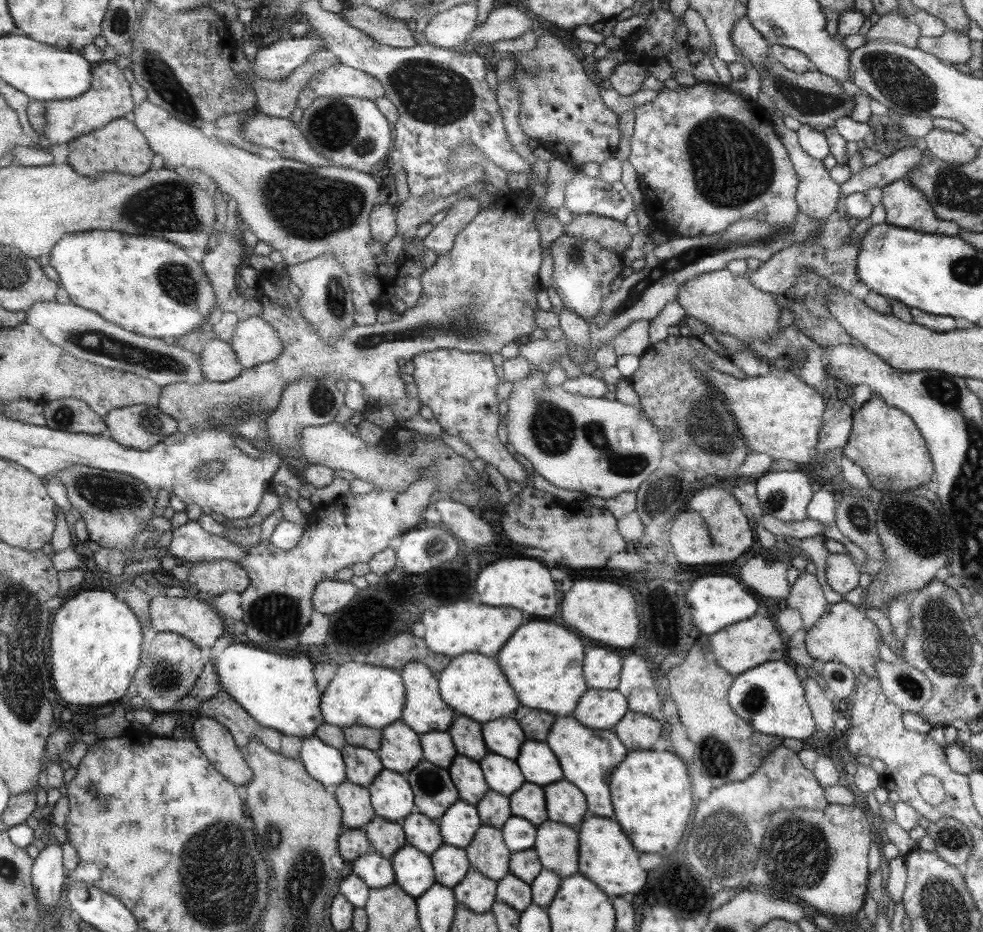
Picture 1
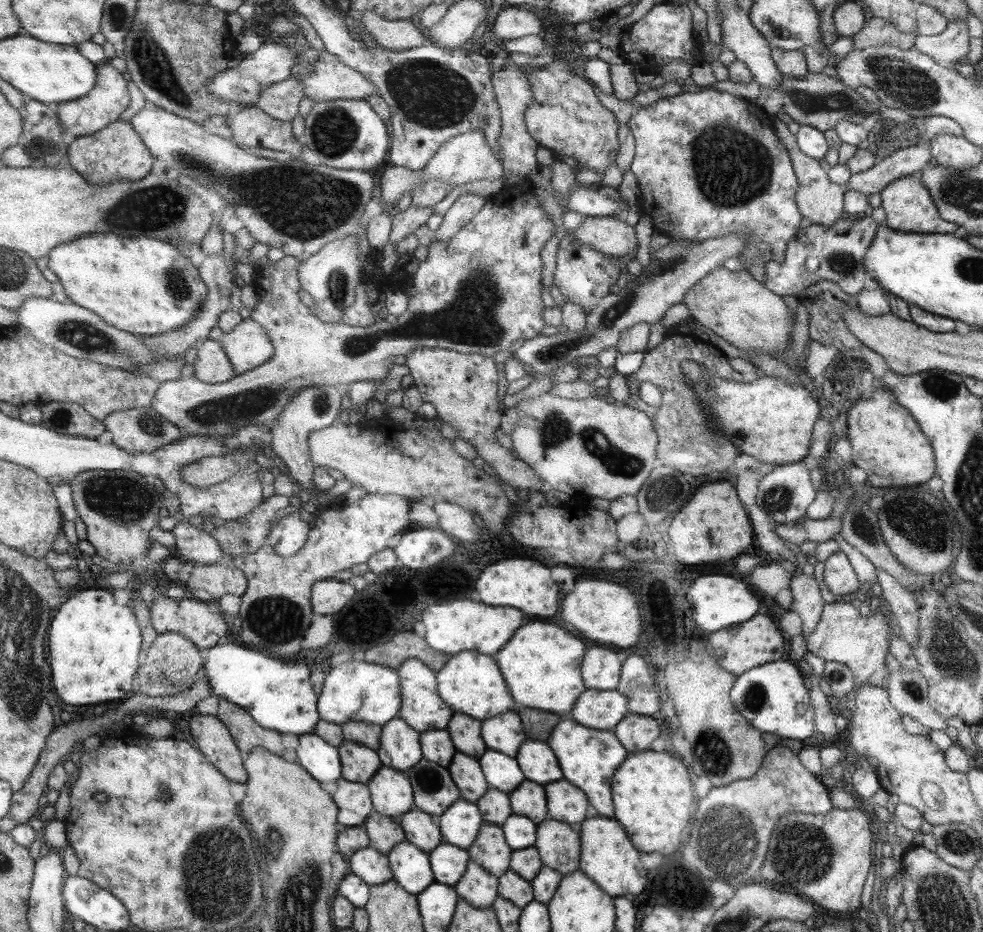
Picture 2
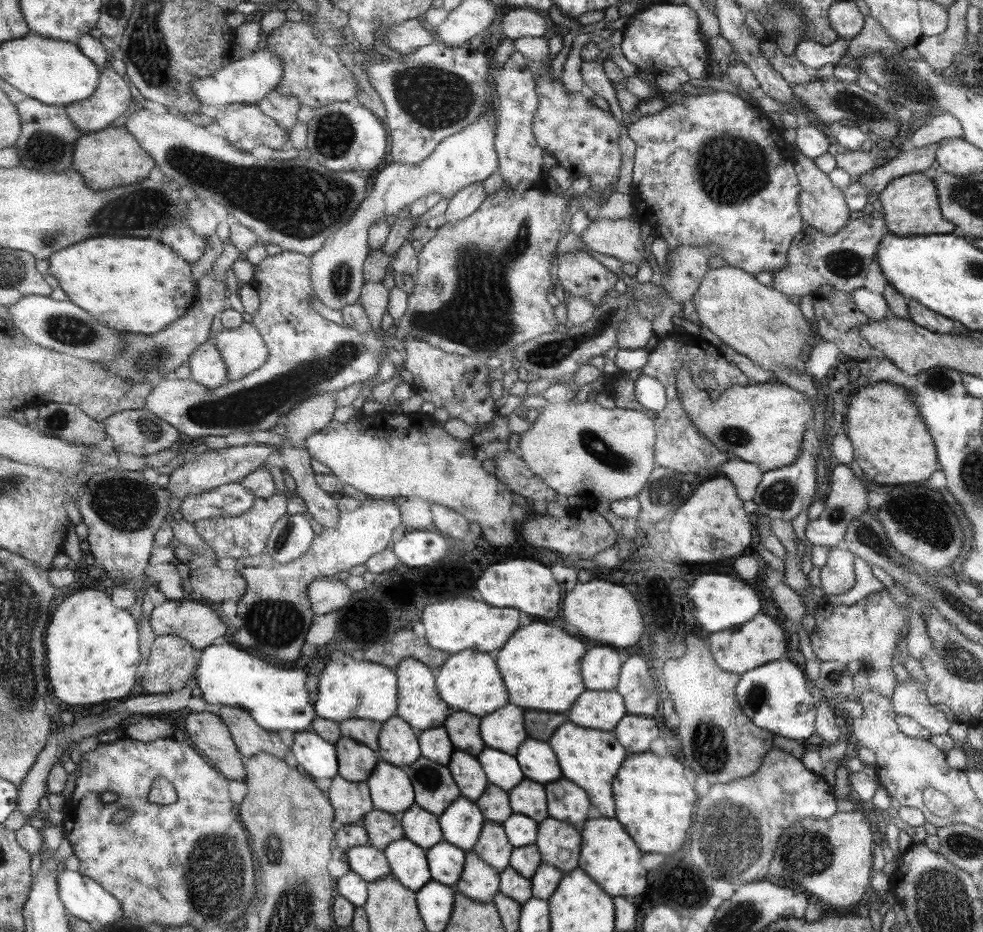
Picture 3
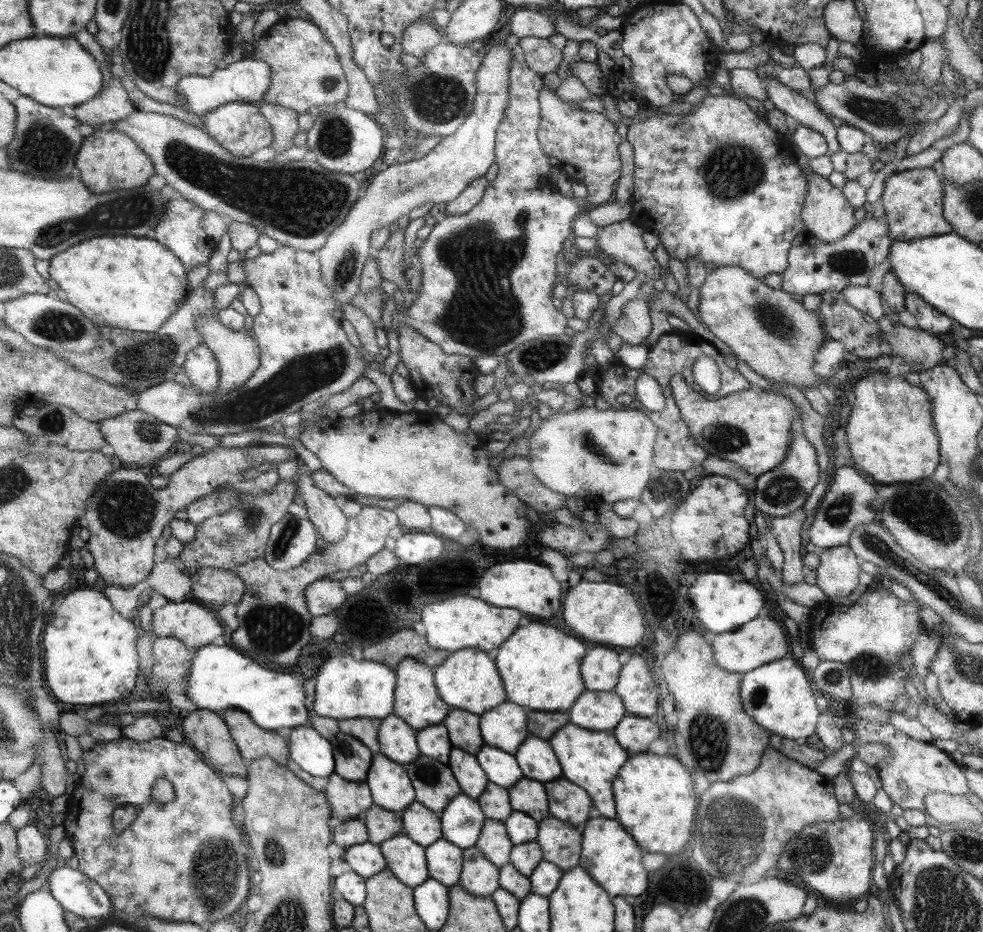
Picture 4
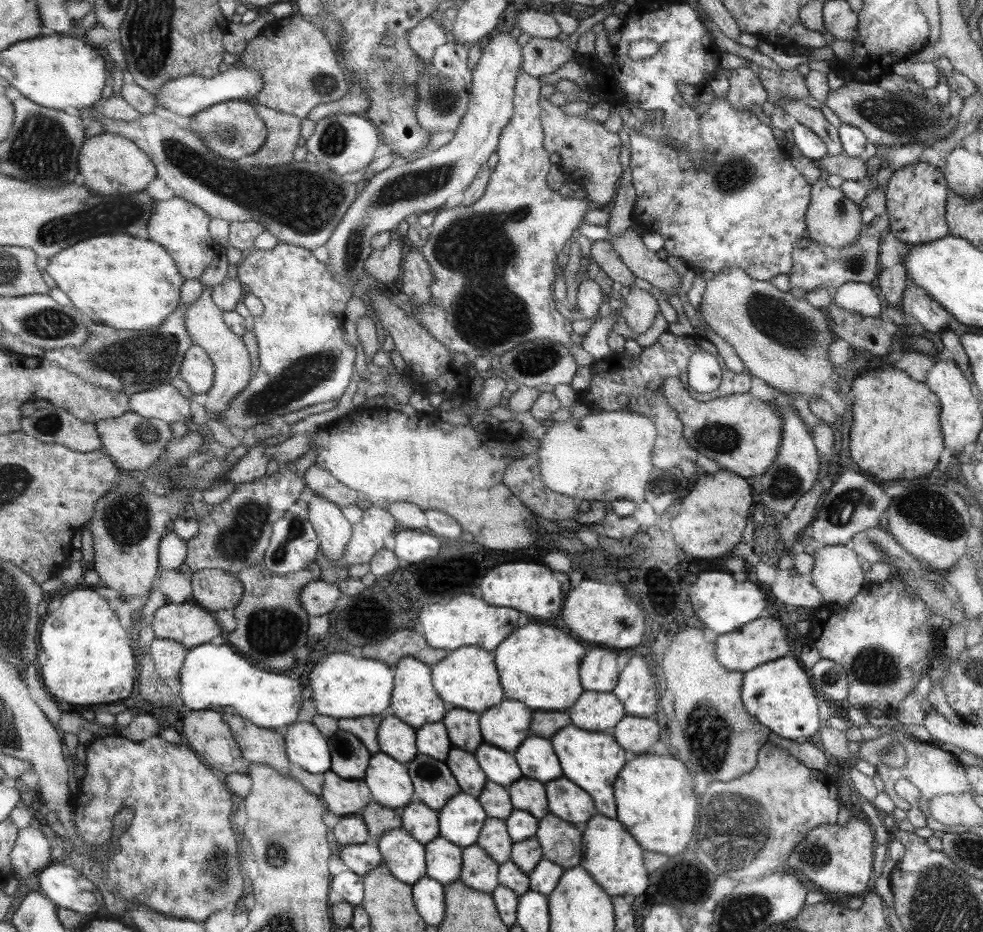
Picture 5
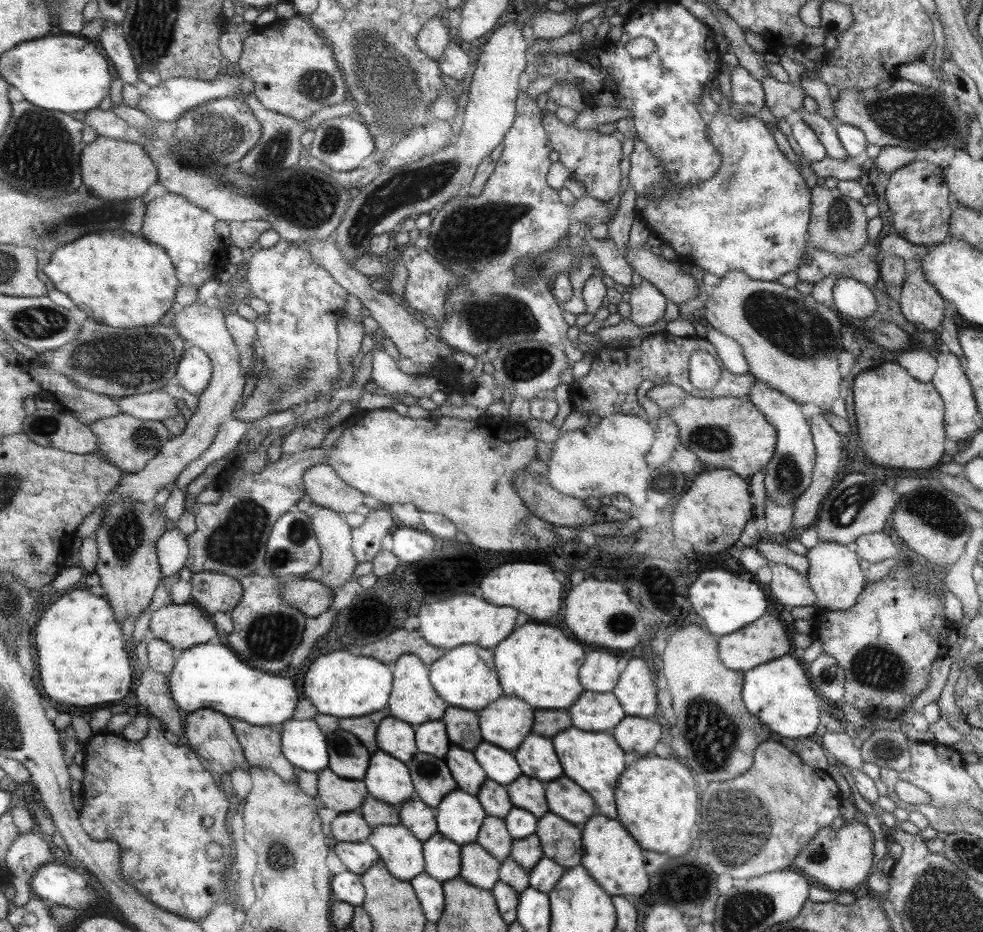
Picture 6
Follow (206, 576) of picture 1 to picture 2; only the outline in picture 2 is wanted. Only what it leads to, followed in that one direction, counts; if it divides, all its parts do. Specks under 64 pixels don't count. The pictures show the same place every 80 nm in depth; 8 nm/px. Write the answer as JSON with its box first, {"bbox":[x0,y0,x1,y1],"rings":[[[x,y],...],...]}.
{"bbox":[187,564,248,600],"rings":[[[197,564],[193,567],[187,585],[192,589],[207,591],[212,600],[228,594],[243,596],[248,589],[246,574],[236,566],[231,568],[219,565]]]}

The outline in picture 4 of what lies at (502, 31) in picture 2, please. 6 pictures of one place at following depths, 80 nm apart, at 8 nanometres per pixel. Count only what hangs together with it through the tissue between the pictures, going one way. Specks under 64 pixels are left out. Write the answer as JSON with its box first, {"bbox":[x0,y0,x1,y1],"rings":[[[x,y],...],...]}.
{"bbox":[510,10,554,39],"rings":[[[515,10],[510,19],[510,32],[519,39],[525,36],[547,39],[554,34],[553,21],[541,15],[541,11]]]}

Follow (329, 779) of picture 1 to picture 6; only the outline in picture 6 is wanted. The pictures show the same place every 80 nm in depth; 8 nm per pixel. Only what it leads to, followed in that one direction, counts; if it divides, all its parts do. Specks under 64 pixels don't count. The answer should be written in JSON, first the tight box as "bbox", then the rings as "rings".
{"bbox":[279,720,330,773],"rings":[[[287,720],[279,729],[283,753],[298,770],[318,773],[330,765],[330,744],[315,720]]]}

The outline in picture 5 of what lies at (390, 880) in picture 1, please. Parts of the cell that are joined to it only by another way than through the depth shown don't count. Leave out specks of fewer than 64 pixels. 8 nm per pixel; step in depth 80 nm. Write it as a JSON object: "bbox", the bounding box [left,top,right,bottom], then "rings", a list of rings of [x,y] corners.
{"bbox":[338,835,385,877],"rings":[[[371,835],[367,842],[342,845],[338,851],[339,857],[349,870],[364,877],[379,865],[385,864],[378,842],[379,838]]]}

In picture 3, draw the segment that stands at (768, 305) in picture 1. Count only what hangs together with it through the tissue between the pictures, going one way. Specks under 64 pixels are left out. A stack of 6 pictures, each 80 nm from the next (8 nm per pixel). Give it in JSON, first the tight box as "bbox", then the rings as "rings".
{"bbox":[691,265,815,372],"rings":[[[725,265],[707,269],[691,302],[701,328],[709,329],[731,350],[769,372],[778,368],[795,369],[807,339],[815,339],[815,326],[807,322],[798,305],[791,303],[786,294],[759,284],[754,276],[739,268]]]}

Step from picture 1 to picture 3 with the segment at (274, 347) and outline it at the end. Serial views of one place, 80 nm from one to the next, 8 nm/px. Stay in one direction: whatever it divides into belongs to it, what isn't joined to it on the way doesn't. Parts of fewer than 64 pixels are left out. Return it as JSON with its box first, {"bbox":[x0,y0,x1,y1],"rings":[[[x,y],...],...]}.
{"bbox":[211,323,269,380],"rings":[[[245,323],[234,330],[222,329],[211,339],[222,354],[228,379],[243,380],[259,370],[269,358],[267,343],[254,323]]]}

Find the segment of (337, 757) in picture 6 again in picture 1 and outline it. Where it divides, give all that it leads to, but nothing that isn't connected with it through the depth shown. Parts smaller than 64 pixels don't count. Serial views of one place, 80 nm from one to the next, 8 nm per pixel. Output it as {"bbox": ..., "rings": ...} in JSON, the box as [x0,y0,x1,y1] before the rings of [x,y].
{"bbox":[342,745,385,788],"rings":[[[347,745],[342,750],[346,762],[348,780],[369,788],[370,784],[385,770],[382,758],[367,748]]]}

